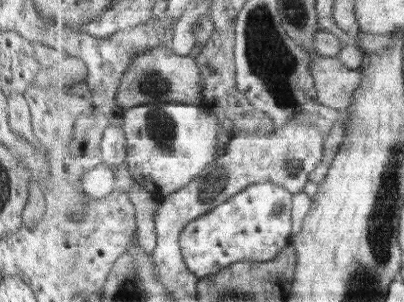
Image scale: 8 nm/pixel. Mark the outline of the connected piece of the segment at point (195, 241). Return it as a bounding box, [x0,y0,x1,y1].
[181,182,296,276]

